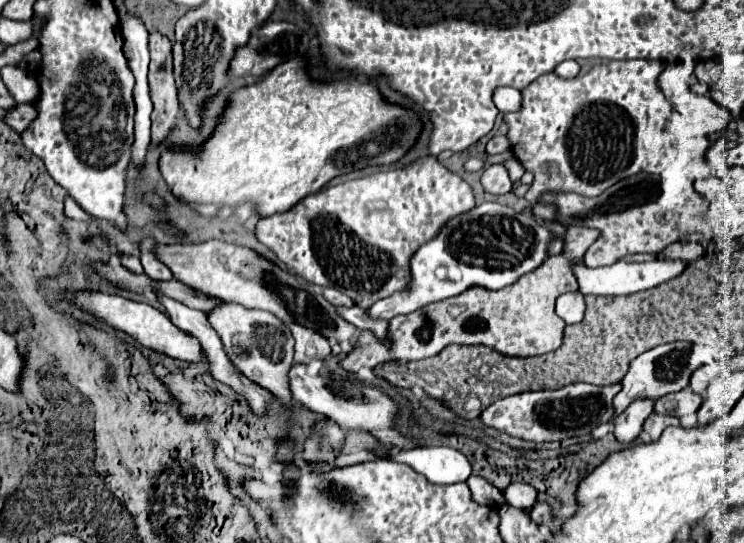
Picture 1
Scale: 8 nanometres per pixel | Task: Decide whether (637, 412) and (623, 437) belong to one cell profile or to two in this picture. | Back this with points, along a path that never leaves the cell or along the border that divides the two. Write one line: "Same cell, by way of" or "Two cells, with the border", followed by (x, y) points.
Same cell, by way of (632, 424)

